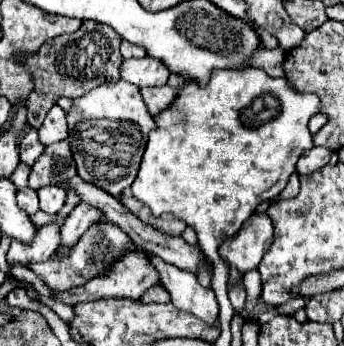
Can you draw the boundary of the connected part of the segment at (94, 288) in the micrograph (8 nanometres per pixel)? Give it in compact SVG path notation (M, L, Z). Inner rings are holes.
M134 250L134 252L128 252L128 256L124 256L116 264L112 264L112 268L106 268L104 274L90 278L86 284L80 284L80 286L64 290L64 292L52 290L52 298L60 300L64 304L70 304L70 306L76 306L80 302L98 300L98 298L132 298L132 300L138 300L150 286L158 284L158 280L160 280L158 270L152 266L148 254L144 250L138 250L138 252Z

